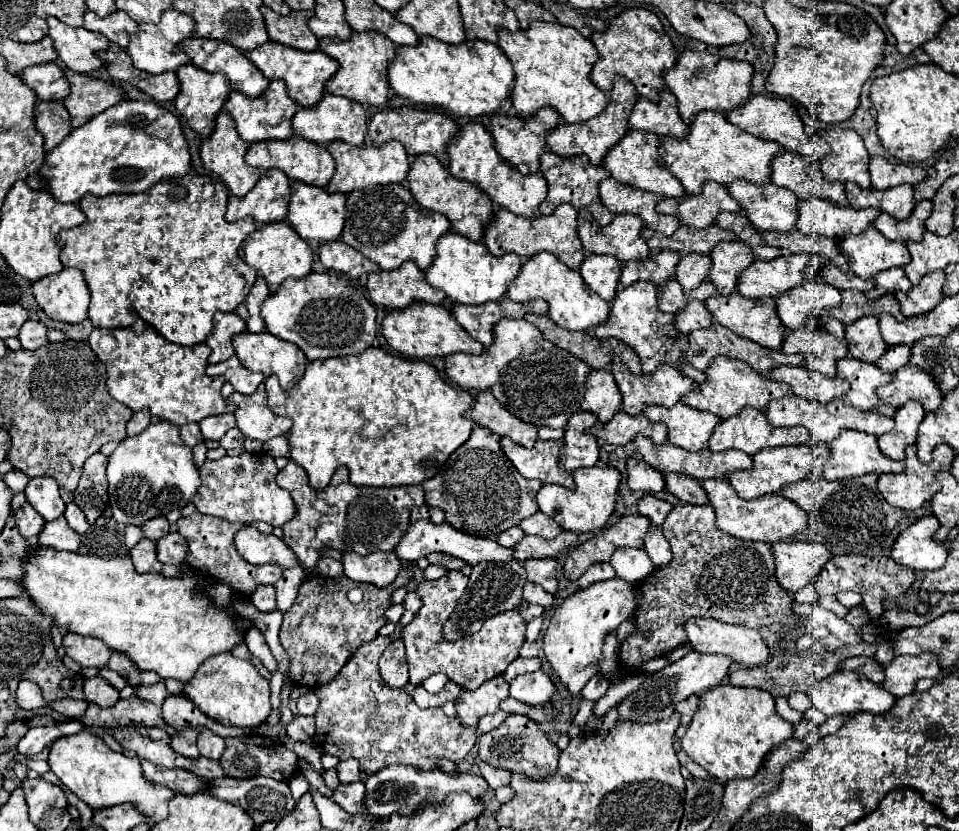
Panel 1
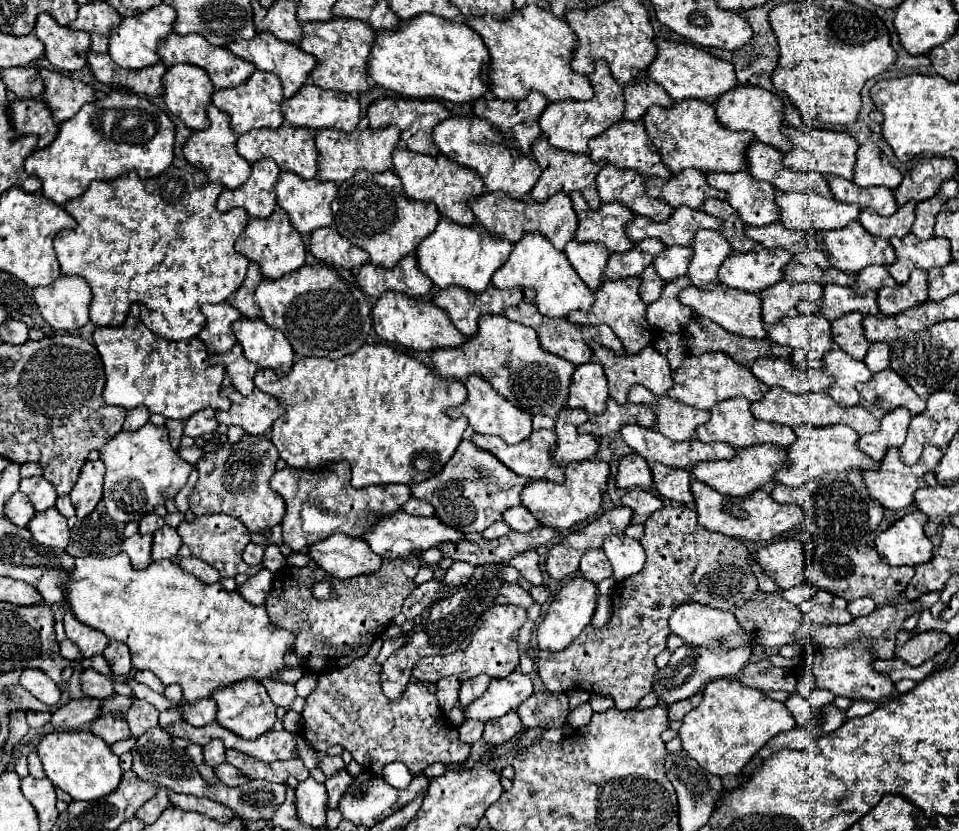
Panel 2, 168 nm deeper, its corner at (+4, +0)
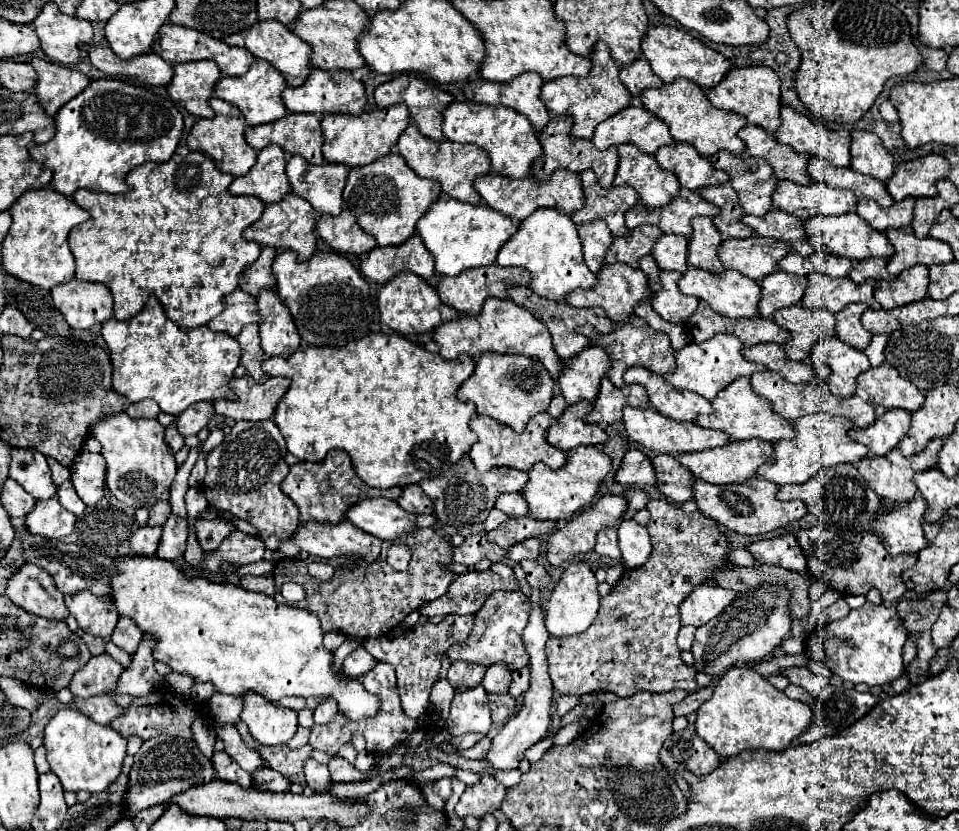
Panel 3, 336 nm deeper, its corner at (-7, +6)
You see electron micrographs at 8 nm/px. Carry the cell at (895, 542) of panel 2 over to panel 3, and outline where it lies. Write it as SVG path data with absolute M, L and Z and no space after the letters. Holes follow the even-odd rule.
M917 493L917 497L909 503L875 519L875 535L881 539L889 555L895 557L901 553L919 553L923 547L927 547L927 539L923 537L921 529L925 511L927 503Z

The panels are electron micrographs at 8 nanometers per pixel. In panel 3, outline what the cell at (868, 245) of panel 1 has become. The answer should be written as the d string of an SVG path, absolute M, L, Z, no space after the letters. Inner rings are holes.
M845 213L837 217L811 217L805 221L805 229L815 227L823 239L823 247L837 257L861 261L867 257L889 257L893 247L889 239L871 229L857 213Z

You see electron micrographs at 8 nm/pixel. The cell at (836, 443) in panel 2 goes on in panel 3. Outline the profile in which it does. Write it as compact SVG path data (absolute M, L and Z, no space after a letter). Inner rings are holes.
M813 413L813 415L805 415L803 419L795 419L793 421L795 437L791 441L773 443L773 457L771 461L763 463L757 469L757 477L767 479L775 485L787 485L787 483L799 485L811 479L817 471L825 467L832 467L839 463L857 463L869 451L867 447L863 447L861 443L855 443L847 435L849 429L851 429L851 421L843 417L827 415L827 413Z

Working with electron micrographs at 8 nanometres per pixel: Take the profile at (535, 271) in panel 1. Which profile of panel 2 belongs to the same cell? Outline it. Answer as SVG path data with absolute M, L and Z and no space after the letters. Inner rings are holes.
M528 233L518 241L508 257L508 261L496 271L492 283L498 289L516 289L516 287L532 287L536 291L536 307L542 315L568 317L572 311L588 311L594 305L594 293L584 285L578 273L572 269L566 255L552 247L548 239L540 233Z

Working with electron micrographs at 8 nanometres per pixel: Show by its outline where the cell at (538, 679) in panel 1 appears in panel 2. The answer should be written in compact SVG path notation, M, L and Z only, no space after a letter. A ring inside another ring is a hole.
M512 671L506 679L492 679L486 693L464 711L466 719L490 721L516 709L532 695L532 679L522 671Z

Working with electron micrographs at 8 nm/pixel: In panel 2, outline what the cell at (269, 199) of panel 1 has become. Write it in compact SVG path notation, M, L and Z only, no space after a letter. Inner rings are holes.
M260 159L252 165L252 175L248 177L248 181L230 191L224 189L218 197L218 209L220 213L230 211L232 207L240 207L246 209L250 217L254 219L264 219L268 215L274 213L276 209L276 181L278 181L280 169L272 159Z

